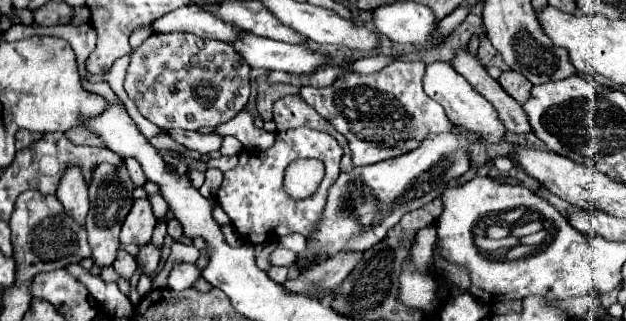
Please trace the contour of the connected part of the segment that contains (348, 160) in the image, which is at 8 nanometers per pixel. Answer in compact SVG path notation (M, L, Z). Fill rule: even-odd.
M286 95L280 101L274 103L274 121L278 131L286 131L286 129L294 129L294 127L310 127L310 129L318 129L318 131L326 131L330 133L334 139L338 139L338 143L344 149L344 157L342 157L342 165L340 169L344 173L350 173L350 169L354 169L352 165L352 153L348 147L348 141L344 135L340 135L324 117L320 117L310 105L306 105L302 101L300 95Z

